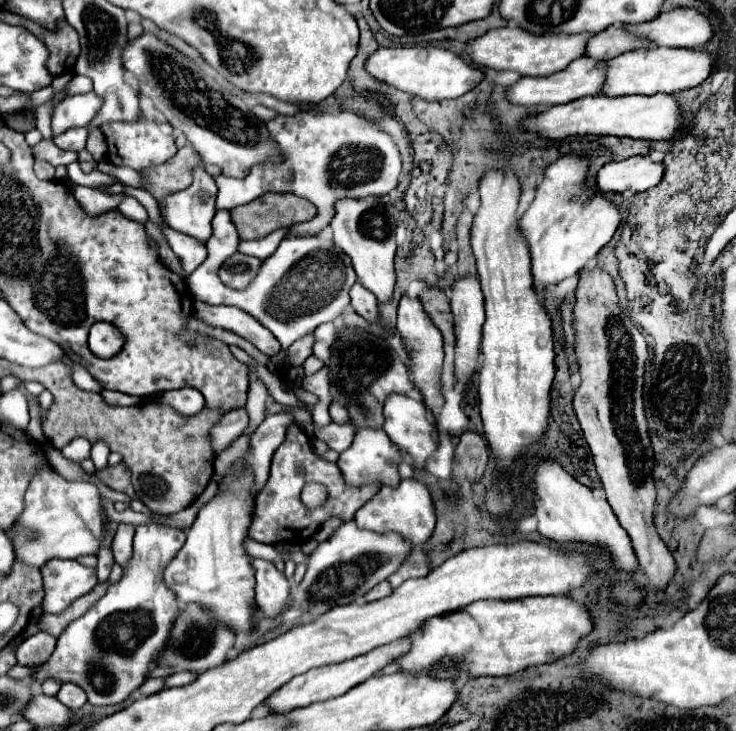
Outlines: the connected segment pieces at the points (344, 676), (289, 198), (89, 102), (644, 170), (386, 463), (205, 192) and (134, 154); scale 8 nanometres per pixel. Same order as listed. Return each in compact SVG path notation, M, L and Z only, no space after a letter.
M404 637L400 641L394 641L390 645L382 645L378 649L372 649L370 653L366 655L358 655L350 661L342 661L338 665L328 665L328 667L318 667L318 669L310 669L298 677L294 677L294 681L286 683L282 689L274 691L266 701L264 705L272 711L272 713L288 713L296 707L306 707L310 703L316 703L316 701L326 701L326 699L334 699L334 697L340 697L344 695L346 691L350 691L352 687L364 683L366 679L374 677L384 665L396 661L396 657L400 657L402 653L406 653L406 649L410 649L410 639Z
M264 193L262 197L254 199L246 205L234 207L230 211L230 215L238 229L240 239L262 239L280 227L290 227L300 221L310 221L316 215L316 207L308 199L296 197L292 193Z
M86 93L86 95L72 95L66 97L52 115L52 135L60 135L68 129L74 127L86 127L94 113L98 111L98 105L102 101L98 101L98 97L94 97L94 93Z
M630 157L604 165L596 173L596 185L602 193L624 193L624 191L646 191L662 179L662 163L648 161L644 157Z
M362 429L362 433L356 433L354 443L344 453L340 453L338 467L344 473L346 483L350 485L360 487L372 481L378 481L382 485L398 485L400 483L398 461L402 461L402 453L382 429Z
M196 165L192 169L192 177L194 177L194 183L188 189L172 191L166 197L162 197L160 213L162 213L162 219L164 219L164 223L168 227L172 227L172 229L176 229L180 233L192 235L198 241L206 243L208 237L212 235L210 221L212 221L212 217L216 213L216 207L214 207L214 201L216 201L216 183L214 183L214 177L208 175L202 165Z
M142 117L136 123L112 121L112 123L102 125L100 129L102 129L102 133L106 137L106 143L108 143L108 157L112 157L112 159L118 157L116 161L112 161L114 165L132 167L136 171L142 171L146 167L166 163L176 153L174 133L172 133L172 127L168 123L158 123L158 121L150 121L150 119Z

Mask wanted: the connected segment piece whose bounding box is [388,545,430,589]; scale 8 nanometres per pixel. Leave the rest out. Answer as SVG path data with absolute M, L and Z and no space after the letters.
M412 547L410 555L406 557L406 561L402 563L402 567L388 577L388 583L392 585L392 589L396 589L398 585L402 585L406 579L418 579L418 577L426 577L426 573L430 571L430 567L426 565L426 553L422 553L422 547Z

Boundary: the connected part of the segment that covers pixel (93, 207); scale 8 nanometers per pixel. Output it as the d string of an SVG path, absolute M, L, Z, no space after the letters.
M74 185L72 195L80 203L80 207L86 211L86 215L90 217L102 215L106 211L114 211L126 197L126 193L110 195L102 189L92 189L92 187L82 187L82 185Z

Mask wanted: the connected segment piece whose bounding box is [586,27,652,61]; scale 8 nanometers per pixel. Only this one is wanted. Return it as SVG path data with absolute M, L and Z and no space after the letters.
M610 27L602 33L596 33L586 43L586 57L608 61L610 57L616 57L618 53L626 53L628 49L646 49L652 45L642 45L642 41L634 41L630 33L626 33L622 27Z

